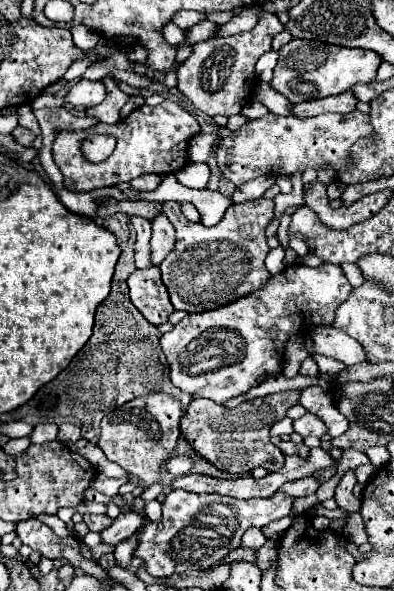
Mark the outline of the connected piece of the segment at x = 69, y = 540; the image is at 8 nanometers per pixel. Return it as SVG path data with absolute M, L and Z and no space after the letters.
M39 520L17 522L17 536L19 536L19 540L23 544L27 544L31 550L39 552L41 556L45 556L49 560L59 560L61 558L61 550L67 548L67 546L75 548L75 550L85 546L75 536L67 536L67 538L57 536L49 526L41 524Z

